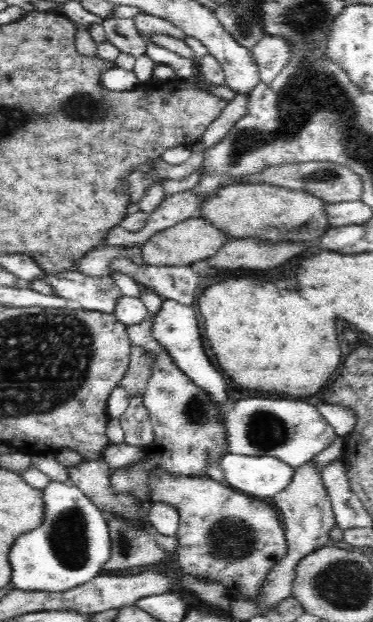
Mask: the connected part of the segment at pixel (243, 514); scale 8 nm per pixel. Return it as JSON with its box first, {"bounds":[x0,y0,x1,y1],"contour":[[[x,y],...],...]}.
{"bounds":[147,472,287,600],"contour":[[[157,472],[150,476],[150,488],[147,504],[167,503],[179,513],[176,559],[179,560],[183,575],[191,574],[208,581],[220,582],[231,600],[241,596],[247,600],[255,600],[259,596],[261,584],[267,581],[269,572],[273,571],[287,554],[285,529],[279,522],[275,508],[206,476],[172,476],[168,472]]]}

